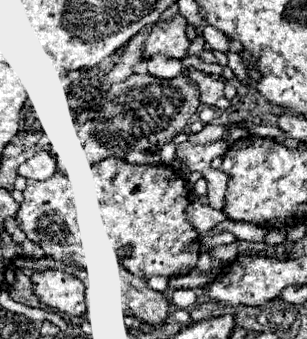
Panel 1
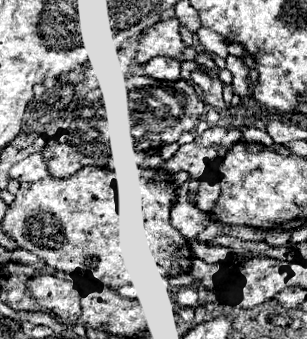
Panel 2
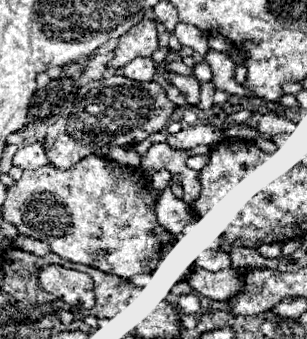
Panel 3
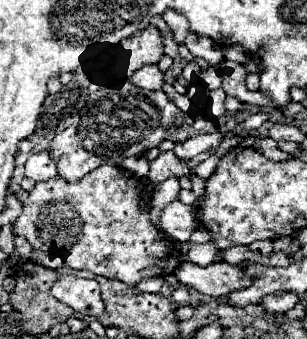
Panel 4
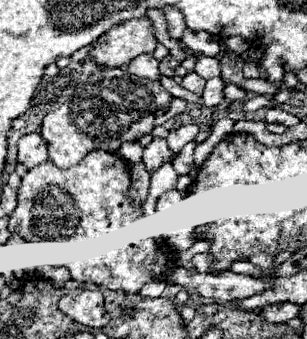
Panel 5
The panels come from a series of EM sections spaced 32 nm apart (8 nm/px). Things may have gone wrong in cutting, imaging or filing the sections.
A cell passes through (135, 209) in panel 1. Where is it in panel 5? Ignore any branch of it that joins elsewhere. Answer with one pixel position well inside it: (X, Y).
(87, 216)

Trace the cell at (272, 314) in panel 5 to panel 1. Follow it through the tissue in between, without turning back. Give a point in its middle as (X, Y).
(297, 295)

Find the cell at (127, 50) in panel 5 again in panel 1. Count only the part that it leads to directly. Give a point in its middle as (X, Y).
(170, 37)

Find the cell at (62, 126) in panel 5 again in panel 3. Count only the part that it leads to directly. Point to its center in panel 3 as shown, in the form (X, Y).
(111, 111)

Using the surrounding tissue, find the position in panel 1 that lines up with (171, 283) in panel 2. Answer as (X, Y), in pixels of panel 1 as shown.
(170, 282)

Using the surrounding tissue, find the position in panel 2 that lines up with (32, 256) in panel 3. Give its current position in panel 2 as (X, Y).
(30, 270)

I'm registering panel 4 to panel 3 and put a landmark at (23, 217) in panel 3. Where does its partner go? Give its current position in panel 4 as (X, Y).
(38, 230)

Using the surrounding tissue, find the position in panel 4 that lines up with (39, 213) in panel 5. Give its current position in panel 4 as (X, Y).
(43, 222)

